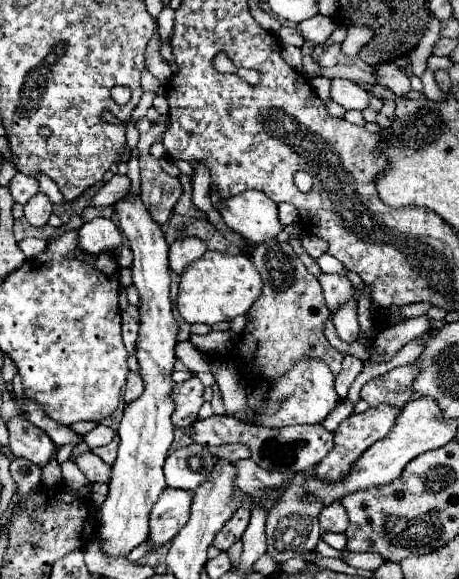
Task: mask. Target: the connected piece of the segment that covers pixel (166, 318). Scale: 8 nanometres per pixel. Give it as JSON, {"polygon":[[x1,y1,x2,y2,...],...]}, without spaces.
{"polygon":[[128,193,116,203,118,225,134,251,132,277,134,285,142,297,140,305,140,337,138,337,138,365,144,379,144,393,126,407,124,417,118,427,120,449,112,465,110,493,100,507,100,539,104,541,104,551,110,555,128,555,136,545,148,539,148,513,154,501,166,489,162,465,168,457,172,445,174,425,170,421,174,403,170,399,172,391,172,365,174,345,178,325,172,315,170,305,170,273,168,273,168,243,162,227,150,215,150,209,142,201,140,193]]}

